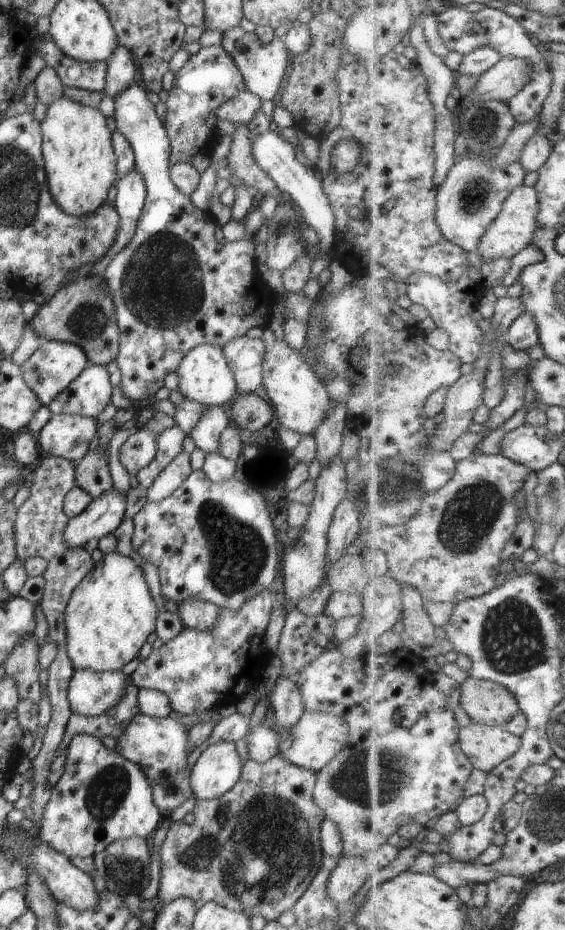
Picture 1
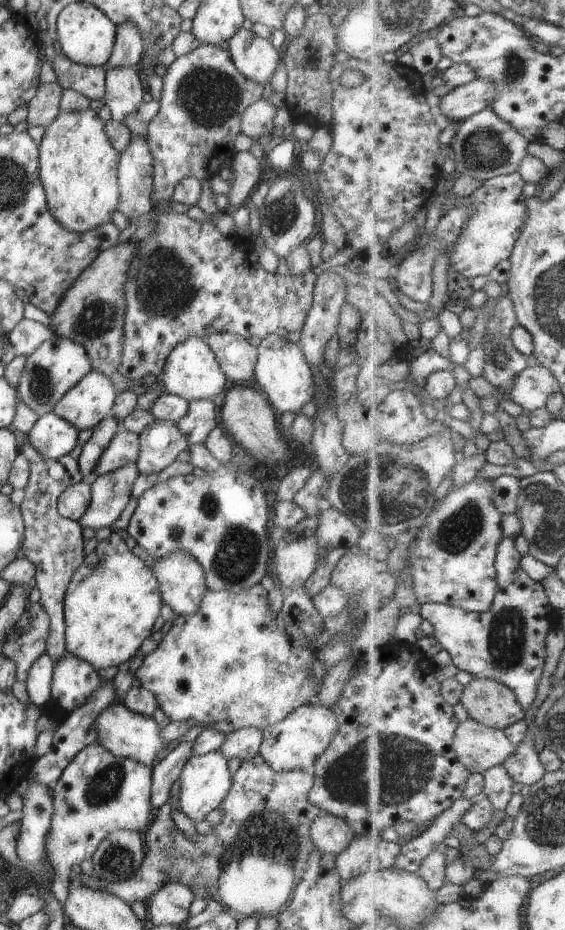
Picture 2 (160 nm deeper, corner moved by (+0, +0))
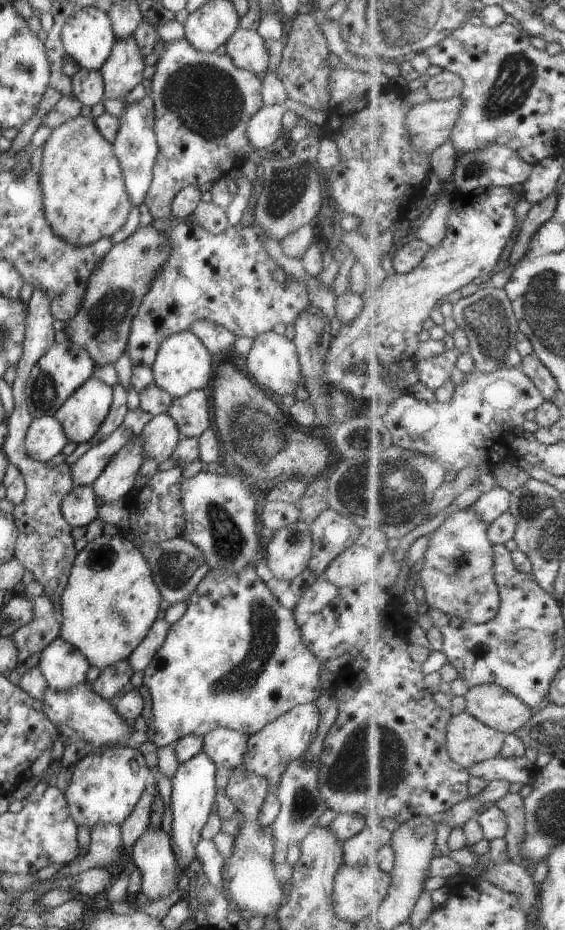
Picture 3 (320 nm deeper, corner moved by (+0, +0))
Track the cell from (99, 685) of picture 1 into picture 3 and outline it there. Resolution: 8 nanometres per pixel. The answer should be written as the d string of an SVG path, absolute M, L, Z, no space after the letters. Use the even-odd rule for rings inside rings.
M60 637L43 648L36 666L46 681L46 687L57 691L79 685L90 667L87 660Z

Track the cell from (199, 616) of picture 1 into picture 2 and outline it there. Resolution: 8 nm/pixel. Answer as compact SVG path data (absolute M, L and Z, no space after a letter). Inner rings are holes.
M171 552L161 560L154 560L152 575L157 580L162 603L169 606L175 615L191 616L197 612L206 584L201 566L187 552Z

